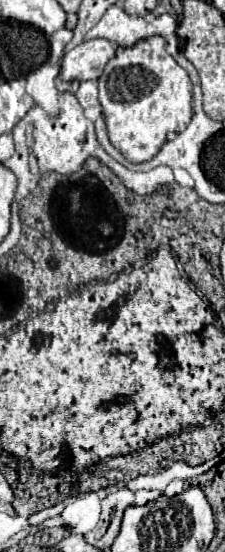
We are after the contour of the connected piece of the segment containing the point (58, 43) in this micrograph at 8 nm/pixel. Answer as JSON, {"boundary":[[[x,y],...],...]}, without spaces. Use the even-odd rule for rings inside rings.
{"boundary":[[[62,29],[62,31],[56,31],[56,33],[50,37],[49,42],[52,55],[50,55],[49,62],[52,65],[56,65],[60,57],[62,57],[62,51],[64,51],[64,47],[70,43],[72,35],[74,35],[74,33],[72,33],[70,29]]]}

